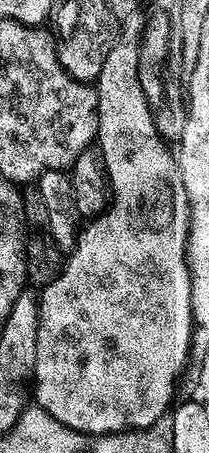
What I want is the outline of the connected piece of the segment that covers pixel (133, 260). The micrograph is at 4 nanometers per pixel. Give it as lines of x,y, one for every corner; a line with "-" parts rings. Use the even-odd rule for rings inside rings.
129,17
123,23
123,29
119,32
119,38
116,39
113,46
109,49
109,53
105,57
105,65
101,65
101,73
97,80
97,94
99,97
99,109
97,112
97,150
103,160
103,170
107,173
107,186
109,188
109,202
103,208
100,215
94,216
90,220
91,223
82,228
79,232
78,239
75,240
75,247
66,256
64,265
59,270
59,275
47,287
42,288
38,292
37,302
39,304
39,324
37,325
37,353
35,354
35,369
33,372
33,384
35,383
35,399
34,402
45,413
49,413
49,417
53,421
57,421
62,427
67,427
71,431
79,432
80,436
102,437
104,435
118,435
124,431
132,429
151,429
151,426
158,421
159,418
168,414
169,408
172,406
171,398
175,395
175,378
183,371
183,366
187,363
187,350
191,347
191,339
193,340
193,324
191,321
191,274
187,268
187,232
191,226
191,214
187,211
187,194
185,193
185,185
181,181
181,173
179,172
179,164
176,156
173,154
172,148
164,143
163,138
157,133
157,125
153,125
153,117
149,105
145,101
145,93
141,93
141,81
137,77
137,65
139,64
139,41
143,34
144,20
142,18

